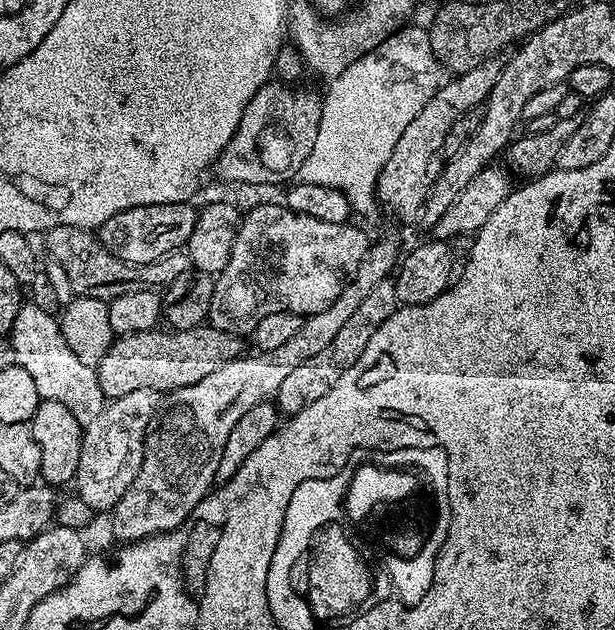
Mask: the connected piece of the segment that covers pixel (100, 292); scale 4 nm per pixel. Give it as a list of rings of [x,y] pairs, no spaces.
[[[61,225],[49,230],[44,240],[47,251],[54,256],[55,263],[62,268],[62,273],[66,276],[63,277],[65,284],[70,285],[74,294],[79,297],[109,299],[141,282],[138,281],[141,277],[146,280],[143,282],[147,286],[165,287],[172,283],[172,279],[177,279],[179,275],[184,275],[184,271],[192,268],[189,257],[182,251],[170,253],[167,257],[162,257],[151,265],[143,265],[141,268],[127,265],[125,261],[112,256],[91,230],[77,229],[74,225]]]

